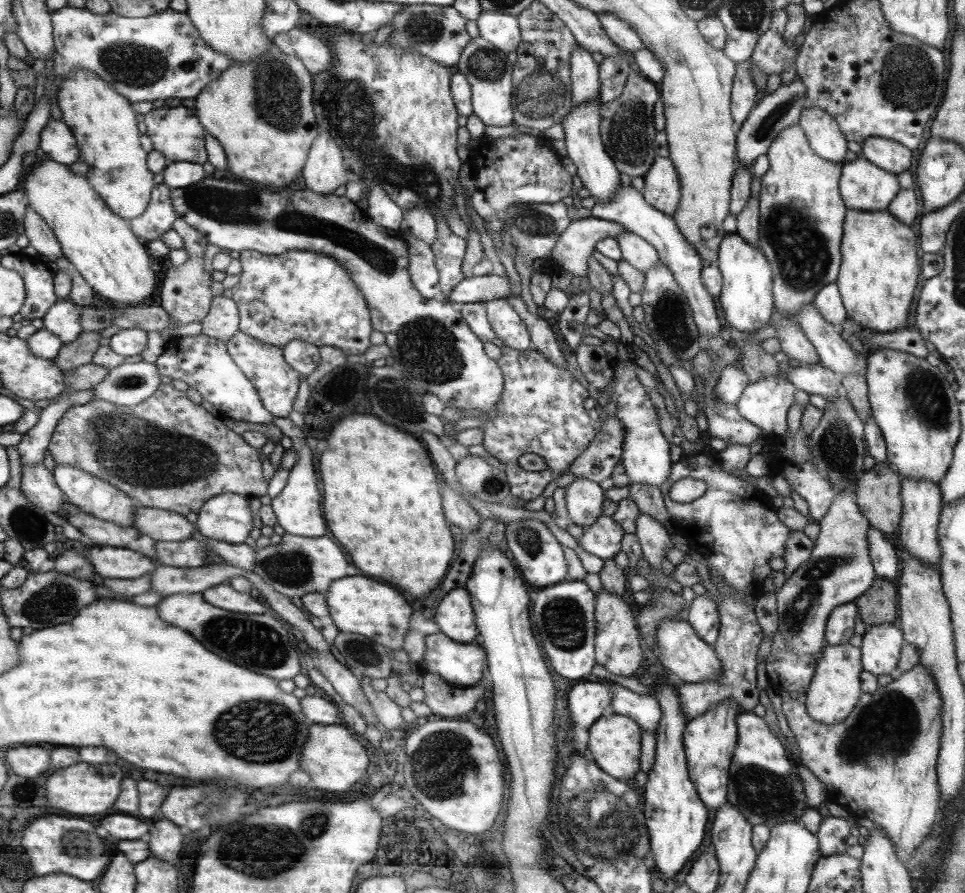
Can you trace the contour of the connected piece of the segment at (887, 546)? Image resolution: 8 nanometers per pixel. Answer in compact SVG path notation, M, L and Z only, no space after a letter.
M868 526L868 549L876 576L884 580L894 580L900 574L900 559L897 549L888 542L884 532Z

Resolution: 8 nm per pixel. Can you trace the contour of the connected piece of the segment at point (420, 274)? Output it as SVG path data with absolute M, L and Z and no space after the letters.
M401 230L401 234L405 234L405 243L409 248L409 274L411 274L413 286L420 291L424 298L440 298L439 271L435 266L433 251L408 232Z

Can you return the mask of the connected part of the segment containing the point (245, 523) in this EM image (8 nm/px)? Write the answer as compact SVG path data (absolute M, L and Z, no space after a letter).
M224 493L207 499L198 512L196 528L206 538L242 544L252 530L248 496Z

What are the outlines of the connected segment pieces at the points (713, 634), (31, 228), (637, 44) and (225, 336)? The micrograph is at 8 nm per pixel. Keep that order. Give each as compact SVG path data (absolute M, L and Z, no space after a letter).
M706 594L695 595L691 604L686 607L685 618L704 642L715 646L720 630L720 614L716 601L706 597Z
M32 208L29 209L26 216L27 235L31 240L31 246L38 251L46 261L56 263L64 256L63 243L60 242L56 232L50 227L50 224Z
M598 12L598 18L602 29L612 42L616 43L625 52L636 52L644 48L644 42L639 34L630 26L630 23L620 20L618 16L610 12Z
M223 295L216 296L210 312L200 323L203 334L221 342L229 342L239 331L239 310L236 301Z

